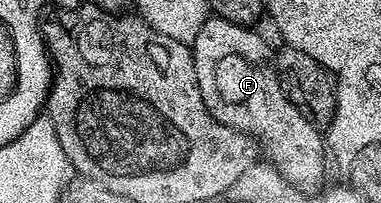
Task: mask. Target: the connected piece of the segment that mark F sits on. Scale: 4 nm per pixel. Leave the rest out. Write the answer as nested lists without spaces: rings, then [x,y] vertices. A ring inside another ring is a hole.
[[[211,16],[203,24],[203,28],[199,28],[199,32],[193,37],[191,49],[193,52],[193,59],[195,60],[195,76],[199,80],[199,92],[203,92],[203,104],[207,104],[207,108],[215,120],[219,120],[223,124],[227,124],[231,128],[235,128],[239,132],[249,135],[249,137],[257,143],[260,153],[264,155],[267,161],[273,165],[279,173],[289,175],[289,178],[294,180],[294,182],[301,182],[301,186],[311,187],[324,181],[326,177],[324,174],[325,158],[327,162],[327,147],[322,131],[314,126],[311,120],[307,120],[307,116],[303,116],[303,112],[299,112],[299,108],[295,108],[295,104],[291,104],[291,100],[285,95],[277,79],[277,67],[274,59],[271,57],[271,50],[269,54],[268,44],[253,31],[253,28],[240,22],[228,22],[225,18]]]

